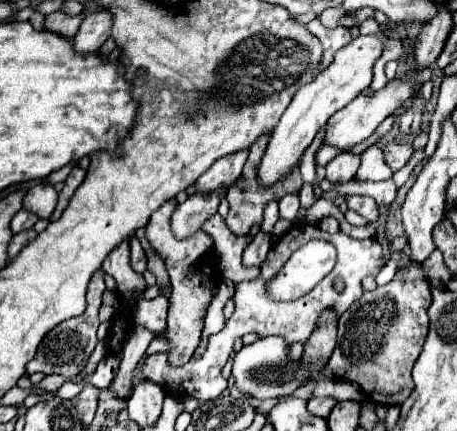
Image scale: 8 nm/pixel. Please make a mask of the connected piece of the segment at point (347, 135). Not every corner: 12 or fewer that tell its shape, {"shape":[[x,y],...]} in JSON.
{"shape":[[431,68],[359,94],[335,112],[323,144],[351,152],[425,84]]}

